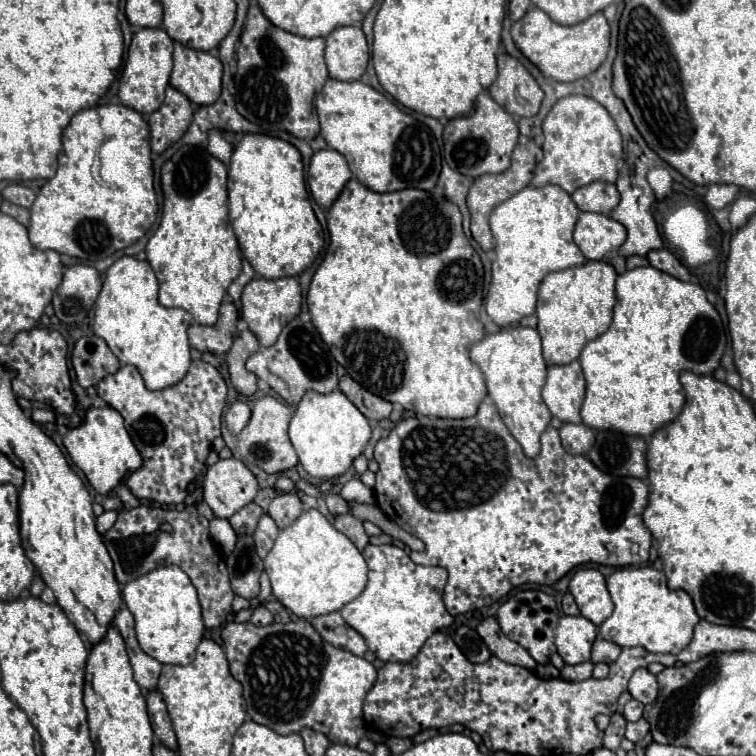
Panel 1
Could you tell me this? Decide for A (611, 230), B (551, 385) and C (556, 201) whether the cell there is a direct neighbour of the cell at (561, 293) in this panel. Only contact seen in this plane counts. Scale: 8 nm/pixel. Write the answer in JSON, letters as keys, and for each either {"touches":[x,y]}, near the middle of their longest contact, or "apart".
{"A":{"touches":[597,260]},"B":{"touches":[564,363]},"C":{"touches":[550,273]}}

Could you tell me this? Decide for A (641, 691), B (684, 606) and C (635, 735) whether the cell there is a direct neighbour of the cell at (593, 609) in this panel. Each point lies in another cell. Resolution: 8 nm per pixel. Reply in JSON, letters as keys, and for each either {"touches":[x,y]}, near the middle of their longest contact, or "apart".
{"A":"apart","B":{"touches":[611,601]},"C":"apart"}

